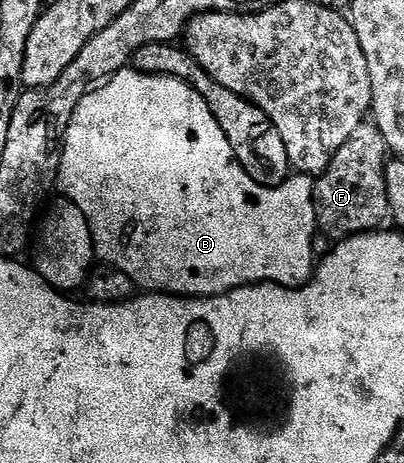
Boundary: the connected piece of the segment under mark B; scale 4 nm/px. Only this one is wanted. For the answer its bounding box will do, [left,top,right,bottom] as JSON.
[58,67,318,297]

